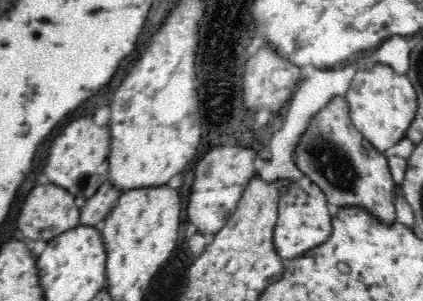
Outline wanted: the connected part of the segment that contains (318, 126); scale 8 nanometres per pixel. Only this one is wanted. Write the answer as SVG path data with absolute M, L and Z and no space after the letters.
M334 96L308 118L308 126L300 132L294 144L295 166L318 186L326 200L336 206L361 206L380 221L390 224L397 218L392 191L395 183L390 174L387 156L366 140L354 126L349 104L344 96Z

